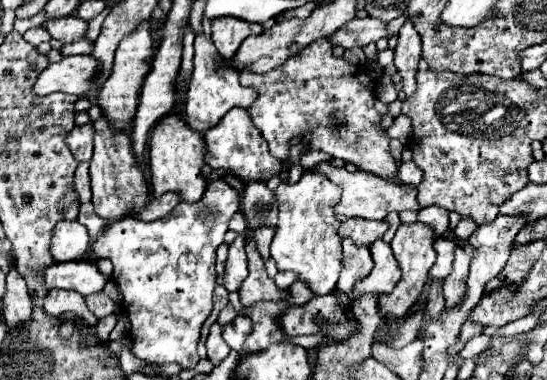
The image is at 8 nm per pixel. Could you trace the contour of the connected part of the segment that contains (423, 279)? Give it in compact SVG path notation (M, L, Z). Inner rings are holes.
M400 224L394 240L392 240L392 252L394 252L394 258L398 260L398 266L402 270L402 278L400 282L396 284L396 288L386 294L386 296L378 296L378 310L384 310L384 318L386 320L396 320L396 318L404 318L410 308L420 300L430 276L430 268L436 260L436 252L434 252L434 232L430 226L426 224Z

